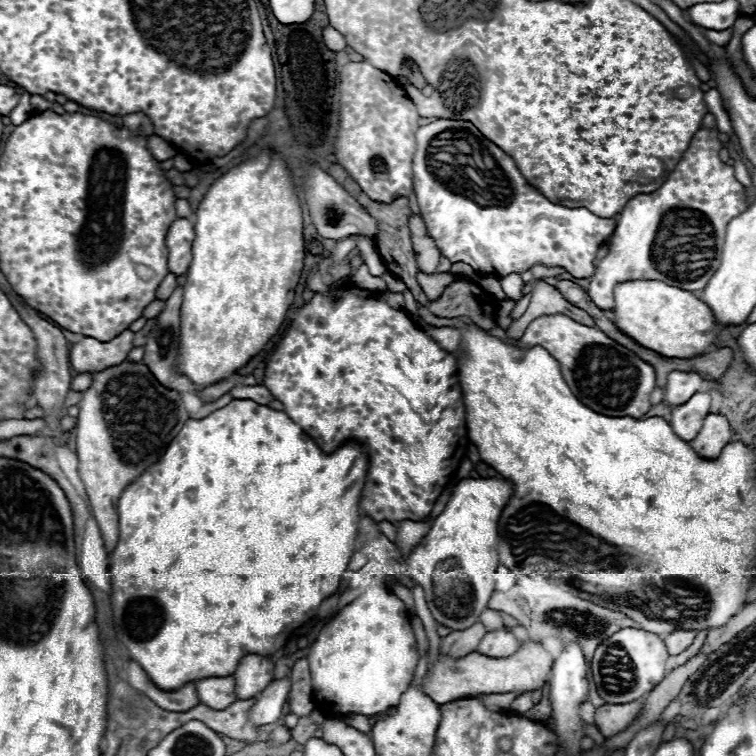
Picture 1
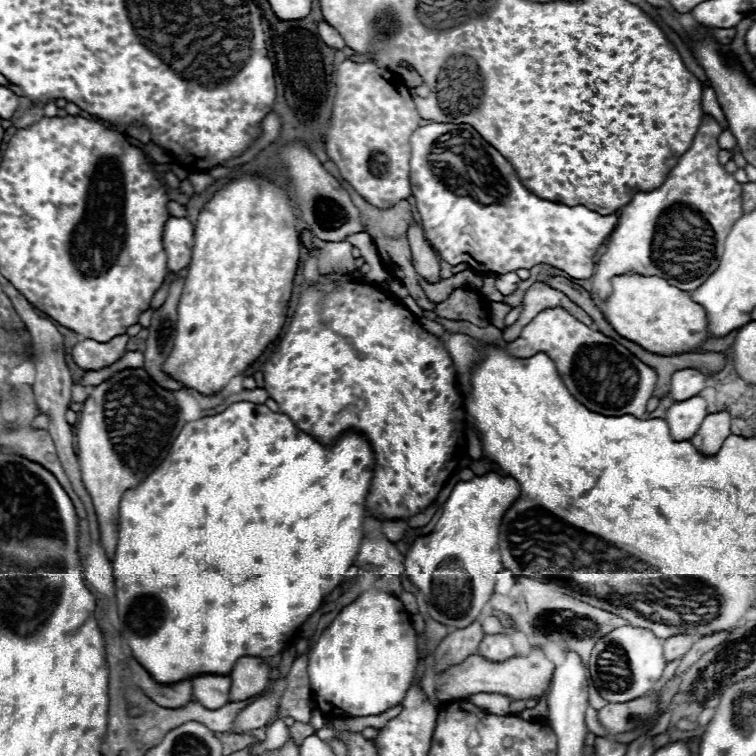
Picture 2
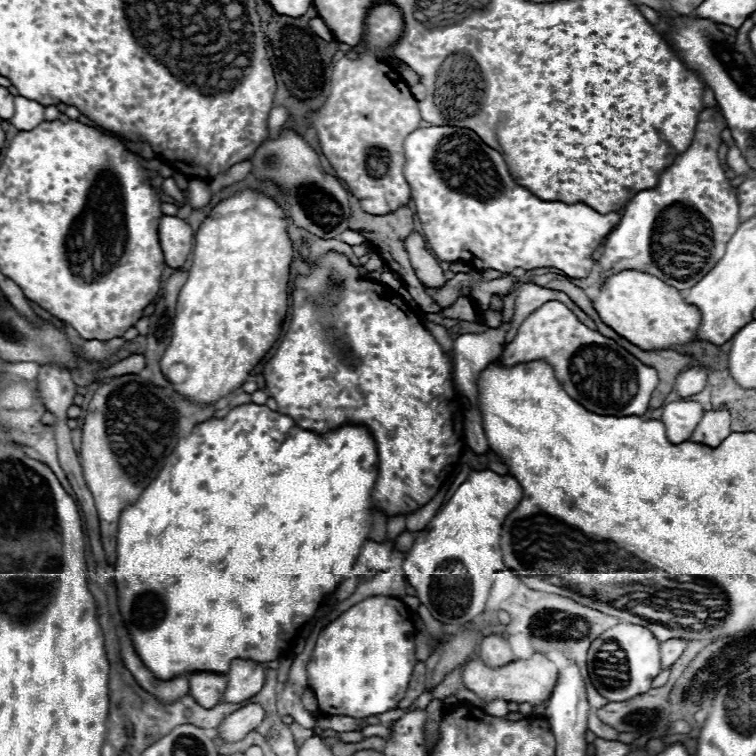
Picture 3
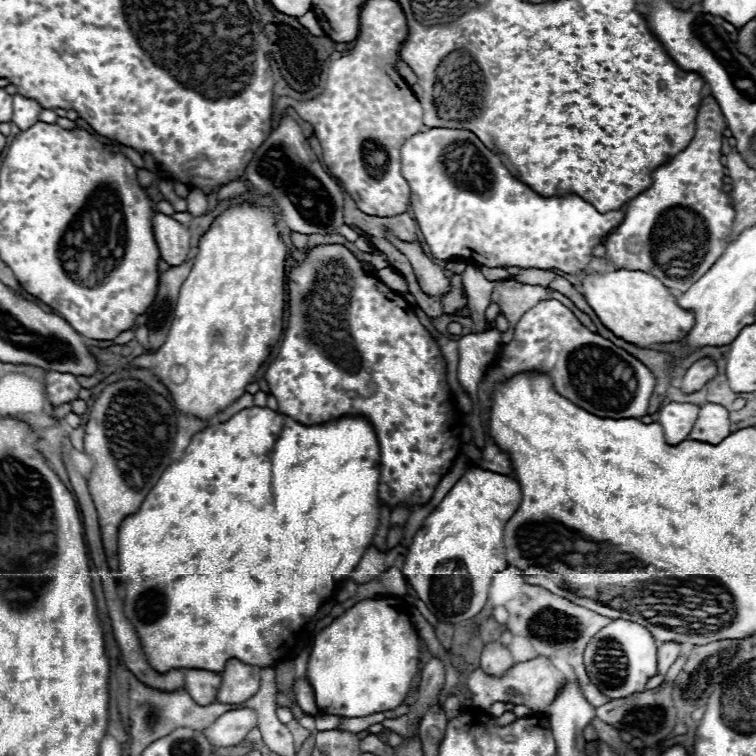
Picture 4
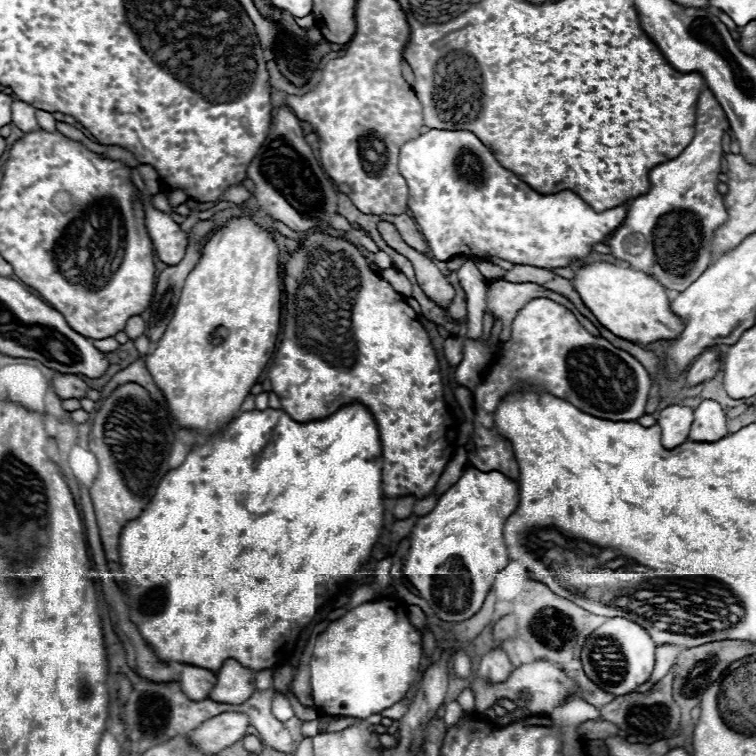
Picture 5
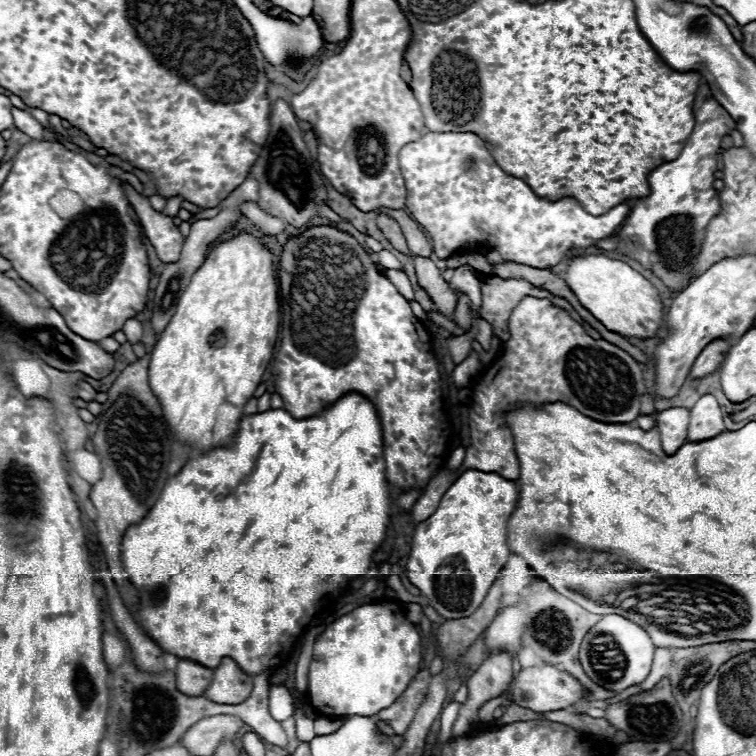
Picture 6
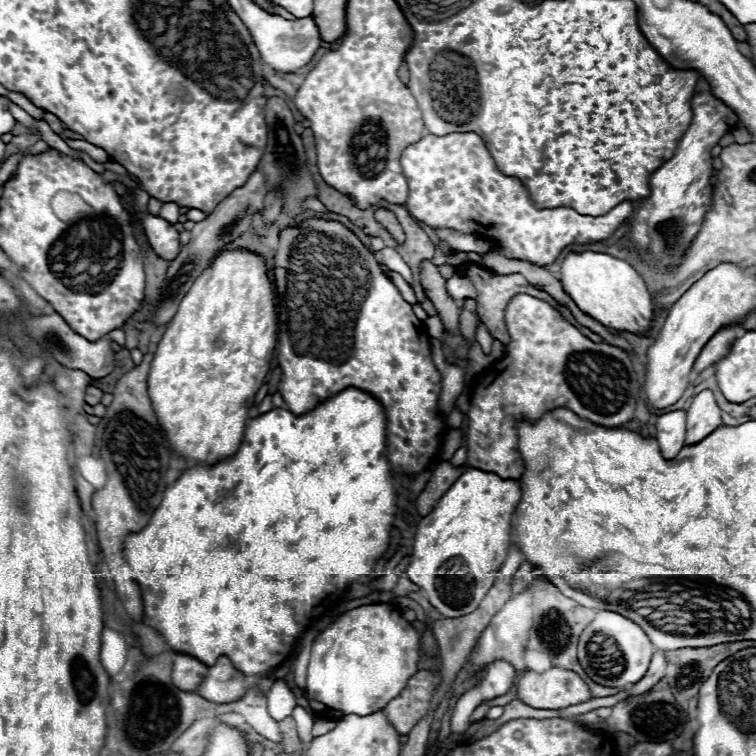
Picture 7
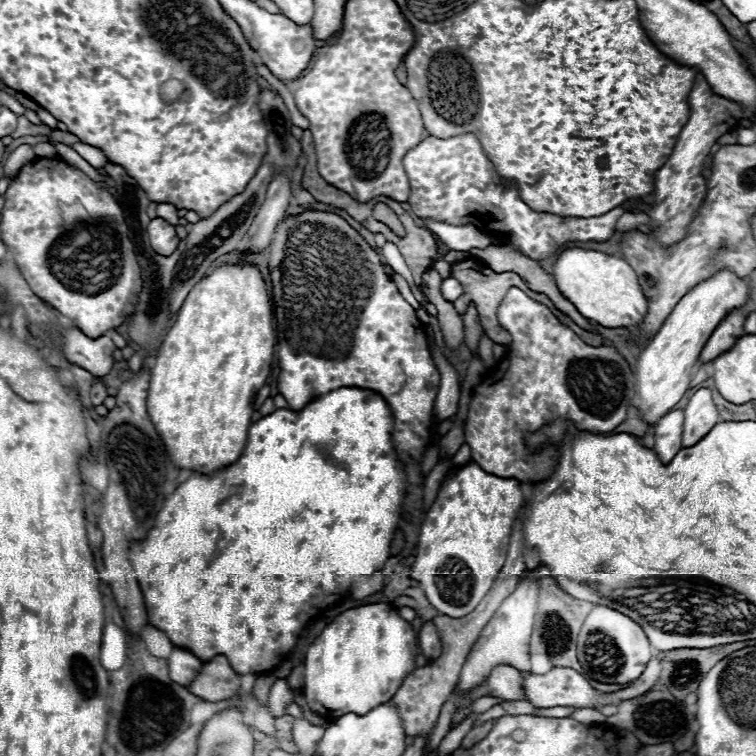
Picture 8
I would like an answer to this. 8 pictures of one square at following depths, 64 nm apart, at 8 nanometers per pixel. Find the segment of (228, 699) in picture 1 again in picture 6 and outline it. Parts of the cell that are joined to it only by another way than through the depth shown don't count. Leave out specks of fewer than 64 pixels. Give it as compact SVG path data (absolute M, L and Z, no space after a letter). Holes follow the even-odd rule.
M186 658L178 660L176 686L184 694L188 694L188 696L202 696L202 692L210 684L210 678L212 678L212 670L210 668L202 666L198 662L186 660Z

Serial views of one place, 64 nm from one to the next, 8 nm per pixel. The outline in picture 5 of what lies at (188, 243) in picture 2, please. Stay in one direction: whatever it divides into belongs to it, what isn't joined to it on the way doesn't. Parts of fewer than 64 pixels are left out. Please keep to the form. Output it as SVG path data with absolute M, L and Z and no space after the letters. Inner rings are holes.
M142 196L144 214L146 214L146 230L150 234L150 240L154 244L156 256L168 264L174 266L184 258L186 252L186 232L180 230L180 226L170 218L170 214L164 214L150 204L150 196Z

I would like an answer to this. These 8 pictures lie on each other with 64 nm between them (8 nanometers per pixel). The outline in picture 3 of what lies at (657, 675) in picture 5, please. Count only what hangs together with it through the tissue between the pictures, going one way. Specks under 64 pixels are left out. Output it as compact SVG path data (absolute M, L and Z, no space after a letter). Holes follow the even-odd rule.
M672 638L672 640L666 640L660 644L660 658L662 658L662 668L670 668L678 658L680 654L686 650L688 642L684 640L678 640L678 638Z

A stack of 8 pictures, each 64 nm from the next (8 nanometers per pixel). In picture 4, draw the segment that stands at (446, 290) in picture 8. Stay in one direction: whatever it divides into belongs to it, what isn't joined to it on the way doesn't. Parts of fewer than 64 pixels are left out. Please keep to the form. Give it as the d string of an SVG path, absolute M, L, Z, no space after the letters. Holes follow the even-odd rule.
M466 264L466 270L462 272L462 286L466 290L466 306L470 310L470 320L474 322L476 330L474 332L482 332L484 330L484 310L490 304L490 294L496 282L488 282L482 272L474 266L474 264Z

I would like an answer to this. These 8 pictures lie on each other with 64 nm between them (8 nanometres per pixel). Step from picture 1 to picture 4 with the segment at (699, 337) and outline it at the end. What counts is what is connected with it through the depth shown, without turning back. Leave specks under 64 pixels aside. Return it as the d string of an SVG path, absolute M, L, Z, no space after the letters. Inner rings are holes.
M620 268L586 274L580 292L610 332L614 332L618 338L626 338L626 342L634 342L636 346L680 342L694 326L694 314L682 310L670 290L658 278L640 270Z

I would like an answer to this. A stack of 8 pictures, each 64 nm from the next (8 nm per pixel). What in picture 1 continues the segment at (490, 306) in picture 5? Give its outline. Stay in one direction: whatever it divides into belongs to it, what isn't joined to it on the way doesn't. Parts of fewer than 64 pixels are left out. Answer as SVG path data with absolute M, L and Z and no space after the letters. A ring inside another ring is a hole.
M538 280L538 284L534 286L532 290L532 300L528 304L528 310L524 312L522 318L518 318L516 322L510 324L510 328L506 330L506 334L512 338L512 340L518 340L522 338L526 326L538 318L538 316L544 316L544 314L566 314L570 316L572 320L584 324L584 326L594 326L594 320L580 308L576 308L572 302L568 302L554 286Z

